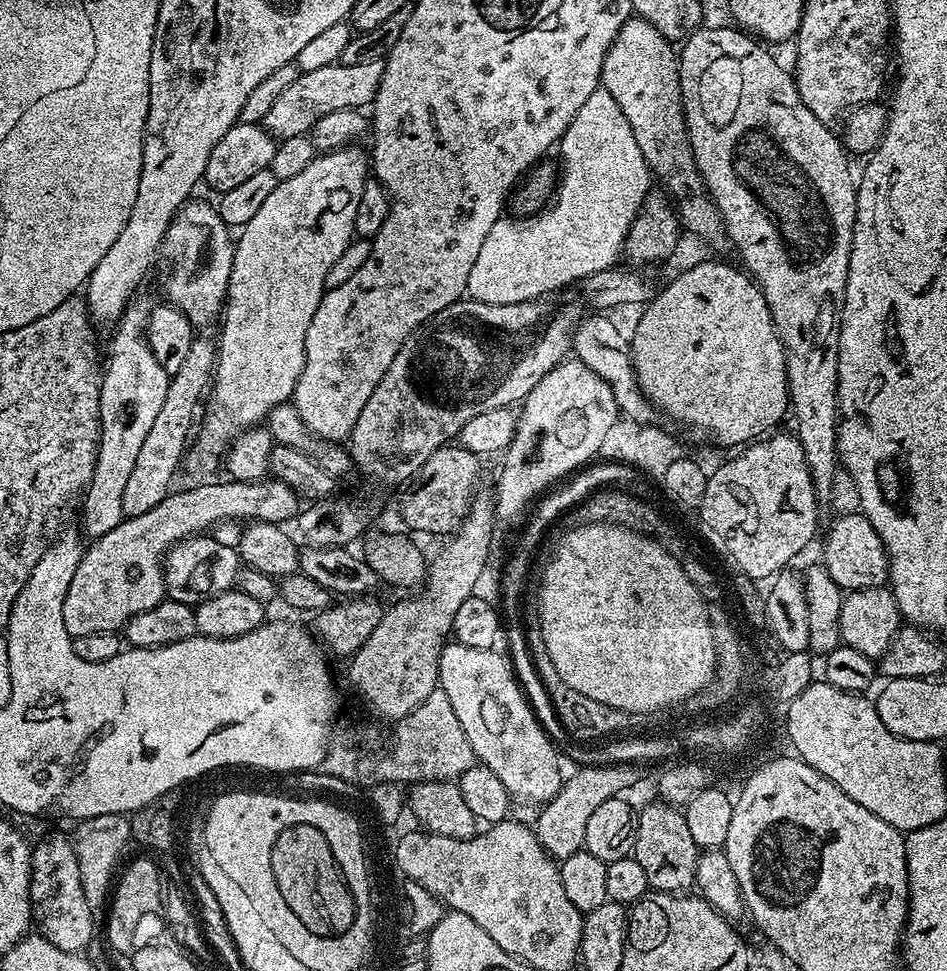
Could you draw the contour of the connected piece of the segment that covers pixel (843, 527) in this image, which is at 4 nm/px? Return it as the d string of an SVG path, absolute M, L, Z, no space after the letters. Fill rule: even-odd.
M853 510L840 516L828 528L824 536L824 560L822 566L834 578L841 590L857 592L863 588L878 588L888 584L888 555L882 538L870 526L859 511Z

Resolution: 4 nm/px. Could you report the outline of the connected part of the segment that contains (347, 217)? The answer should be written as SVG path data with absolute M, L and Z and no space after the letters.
M360 146L336 148L333 152L316 155L294 178L277 183L275 190L266 197L258 214L239 229L234 244L234 262L230 270L228 298L222 313L224 329L218 333L214 379L210 384L212 401L204 412L204 425L195 433L193 452L202 463L208 464L225 455L230 441L246 428L255 428L267 421L268 415L280 403L293 399L293 392L304 365L306 330L314 318L323 298L330 274L330 266L338 262L342 250L354 239L354 218L362 186L370 179L370 160Z

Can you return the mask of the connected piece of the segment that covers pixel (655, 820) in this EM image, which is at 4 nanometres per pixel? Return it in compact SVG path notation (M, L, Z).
M655 803L639 809L632 855L636 857L638 866L646 870L649 889L680 894L695 885L698 849L694 838L690 838L690 826L686 826L683 811L671 804Z

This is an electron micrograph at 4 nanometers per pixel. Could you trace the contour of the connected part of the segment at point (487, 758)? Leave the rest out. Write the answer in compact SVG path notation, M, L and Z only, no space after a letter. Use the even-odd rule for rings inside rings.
M445 643L438 662L438 688L446 694L446 698L450 698L450 707L458 717L462 734L466 734L466 742L470 742L473 757L497 774L509 797L545 804L557 795L564 781L557 745L541 727L536 711L526 700L507 658L499 652L497 649L474 650L474 646Z

